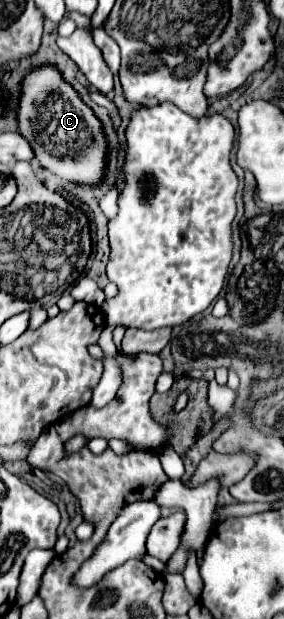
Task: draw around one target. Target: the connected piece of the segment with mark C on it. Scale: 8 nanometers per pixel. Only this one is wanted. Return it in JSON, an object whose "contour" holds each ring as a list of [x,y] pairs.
{"contour":[[[42,66],[26,76],[18,120],[18,132],[30,140],[36,152],[36,160],[40,160],[44,168],[50,168],[66,182],[96,184],[102,180],[106,164],[106,140],[102,136],[100,120],[78,98],[76,90],[62,80],[56,68]]]}

